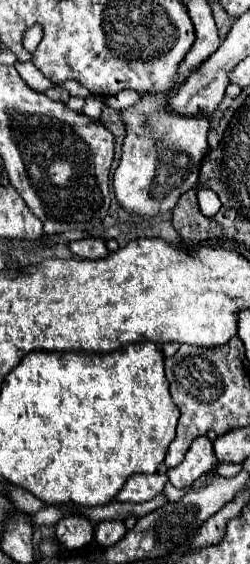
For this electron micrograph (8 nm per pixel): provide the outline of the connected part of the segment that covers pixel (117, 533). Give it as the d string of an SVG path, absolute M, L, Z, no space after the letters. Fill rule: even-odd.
M101 521L95 527L95 541L103 547L113 547L123 539L127 533L127 527L123 521Z

